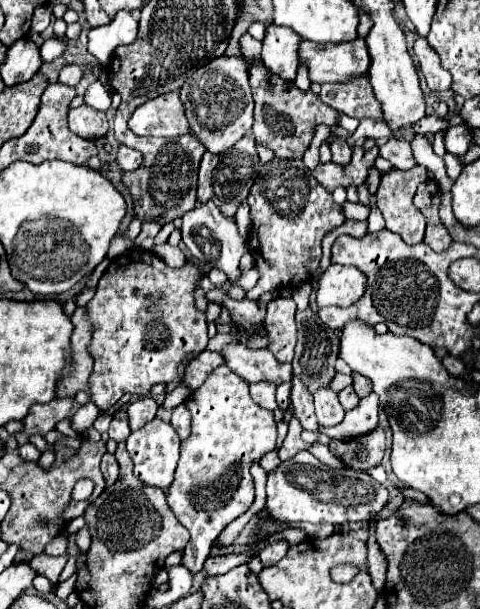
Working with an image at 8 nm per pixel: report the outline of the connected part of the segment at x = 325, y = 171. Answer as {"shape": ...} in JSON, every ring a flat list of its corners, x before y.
{"shape":[[355,148,353,160,349,166,337,166,333,162,327,164,319,164,313,170,313,176,317,178,317,182,327,188,329,192,333,192,337,186,359,186,371,172,371,168,375,166,375,160,379,156,379,148]]}

